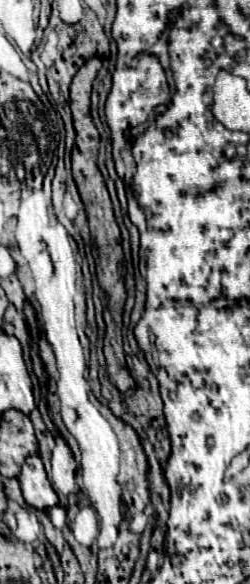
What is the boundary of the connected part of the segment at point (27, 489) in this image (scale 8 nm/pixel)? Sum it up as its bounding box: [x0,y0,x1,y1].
[18,456,58,510]

